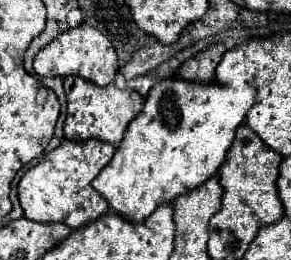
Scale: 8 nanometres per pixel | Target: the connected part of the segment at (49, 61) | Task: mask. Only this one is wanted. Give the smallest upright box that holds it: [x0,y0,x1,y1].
[34,24,118,86]

